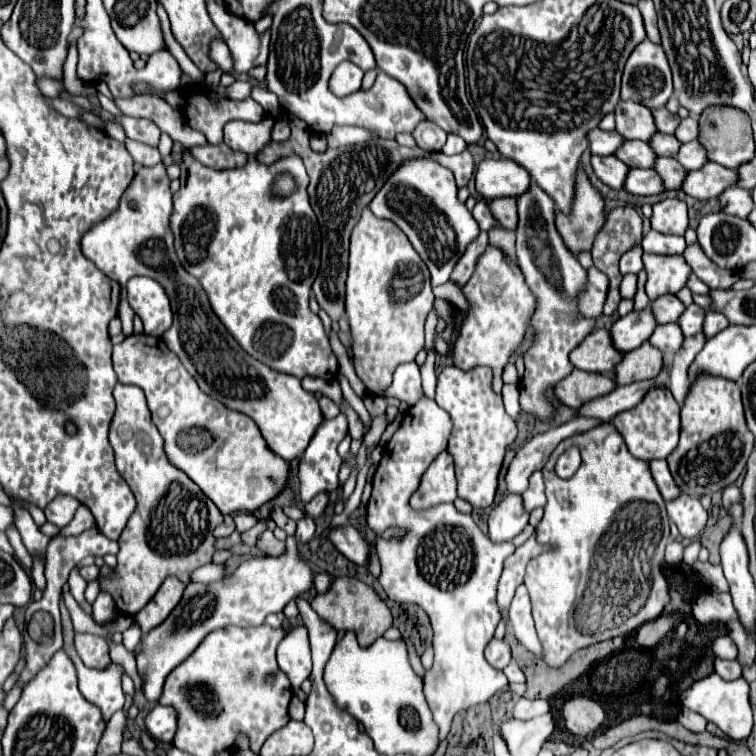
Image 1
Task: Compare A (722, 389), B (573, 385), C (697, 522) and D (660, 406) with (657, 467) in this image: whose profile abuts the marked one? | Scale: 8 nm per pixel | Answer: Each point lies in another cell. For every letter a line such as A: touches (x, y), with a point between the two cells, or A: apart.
A: touches (672, 477)
B: apart
C: touches (673, 498)
D: touches (656, 458)

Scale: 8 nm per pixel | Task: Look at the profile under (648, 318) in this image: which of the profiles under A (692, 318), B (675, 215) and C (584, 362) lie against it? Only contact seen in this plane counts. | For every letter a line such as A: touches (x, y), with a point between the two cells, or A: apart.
A: apart
B: apart
C: touches (614, 344)

